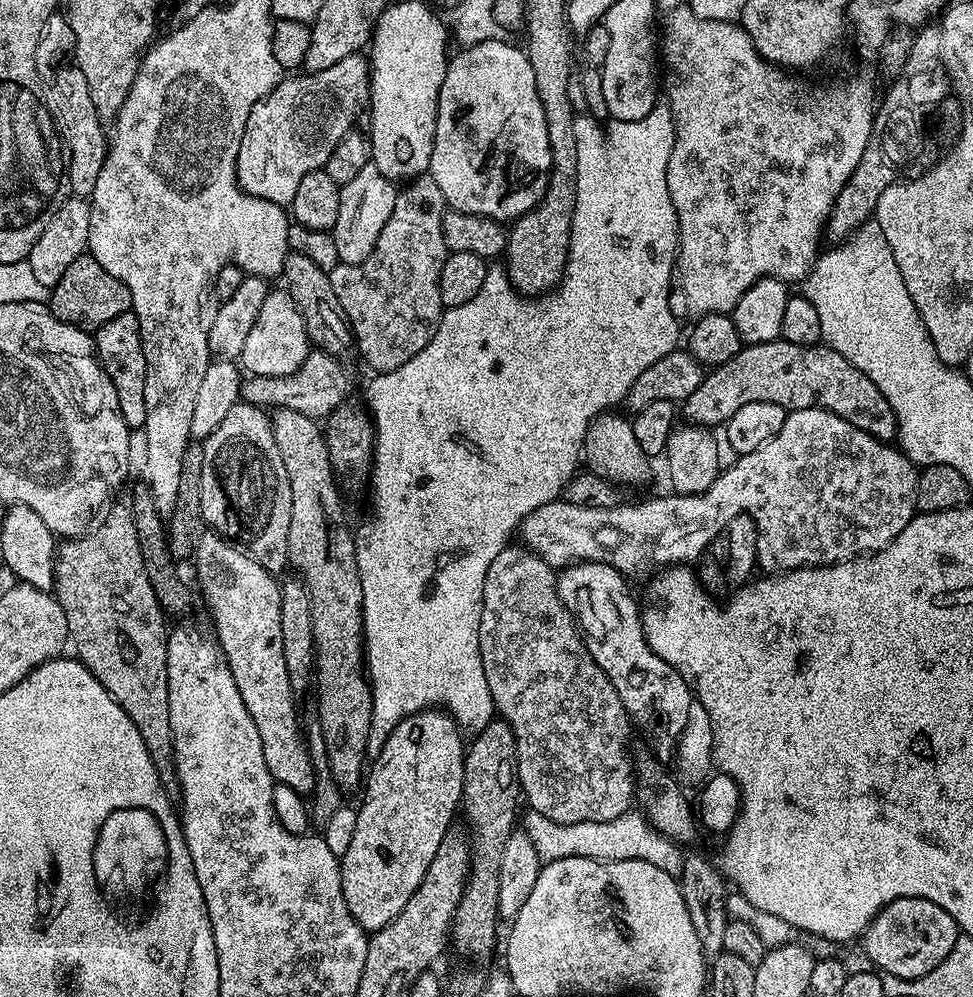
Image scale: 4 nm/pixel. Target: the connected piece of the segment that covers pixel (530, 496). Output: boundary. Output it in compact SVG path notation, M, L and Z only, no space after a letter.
M660 102L657 103L654 110L650 110L650 114L646 114L646 118L635 120L634 122L609 119L606 127L608 129L603 132L600 129L603 127L601 127L598 121L587 114L577 115L576 121L574 122L574 138L578 138L578 194L576 195L574 222L572 223L572 233L570 234L568 270L564 273L563 280L551 292L541 295L539 298L529 298L527 295L521 294L513 288L511 280L508 279L508 273L503 267L489 267L488 273L486 274L486 282L482 282L482 290L478 290L478 294L474 294L474 298L470 298L470 302L466 302L462 306L454 306L453 308L447 309L440 318L440 325L434 334L434 338L430 338L430 342L426 346L422 346L422 350L418 350L418 354L414 354L414 358L410 358L410 362L402 362L402 366L398 366L398 370L390 370L389 372L373 375L371 377L373 380L368 384L368 404L366 403L366 408L372 417L372 422L376 430L376 447L372 453L372 470L370 473L370 481L372 480L372 520L366 521L360 529L357 527L354 537L356 540L358 574L360 575L360 581L364 583L364 654L366 657L366 668L370 673L370 683L372 686L372 738L370 744L373 749L378 750L384 745L386 738L394 730L394 726L404 716L409 716L415 712L423 712L426 708L446 706L448 715L468 734L480 732L494 719L497 711L494 702L490 698L490 686L486 686L486 670L482 670L482 654L478 646L478 626L482 618L482 590L486 582L486 570L490 570L490 562L494 562L494 558L498 558L498 554L511 541L508 539L514 536L514 533L519 529L520 523L522 523L525 517L529 516L534 510L538 510L538 506L548 504L552 500L561 499L562 493L567 489L569 482L572 481L573 476L576 475L578 469L581 467L586 430L595 416L599 416L601 412L615 409L617 407L616 403L619 400L620 403L627 401L628 392L634 386L634 382L638 376L646 370L646 366L654 366L654 362L658 362L658 358L666 358L666 354L677 351L679 344L676 343L679 340L681 343L682 332L680 336L680 324L676 321L677 313L674 311L674 304L670 299L670 293L674 288L674 269L676 267L676 254L680 242L680 227L676 221L674 202L670 202L670 190L666 186L666 166L670 162L670 150L674 150L674 138L676 137L676 127L674 126L672 112L668 108L667 103Z

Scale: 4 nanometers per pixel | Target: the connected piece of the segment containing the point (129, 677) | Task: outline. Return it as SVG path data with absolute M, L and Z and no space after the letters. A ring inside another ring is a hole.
M127 503L115 504L107 509L108 517L104 521L101 519L87 534L79 538L65 539L59 545L56 554L54 595L66 614L68 638L71 647L76 647L75 659L88 667L90 674L94 674L94 678L98 678L104 689L120 703L122 710L126 710L130 722L138 726L138 734L142 734L142 742L146 742L146 750L156 763L162 786L168 791L169 797L176 798L180 794L180 783L176 764L172 760L174 734L170 730L166 674L170 624L167 624L169 621L166 619L166 613L161 608L154 594L154 586L150 586L150 578L144 569L142 550L138 546L138 534L134 530L132 509Z

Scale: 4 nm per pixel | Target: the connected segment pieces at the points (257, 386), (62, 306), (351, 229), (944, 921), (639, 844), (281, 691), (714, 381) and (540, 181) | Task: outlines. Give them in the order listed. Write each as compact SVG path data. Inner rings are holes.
M309 351L306 362L289 376L248 376L242 384L242 400L246 404L269 406L273 409L298 410L313 418L327 418L345 403L352 388L352 376L344 369L345 361L329 352Z
M85 254L74 258L74 263L66 269L66 274L58 278L56 285L50 289L46 303L54 318L92 334L97 328L106 326L110 318L118 318L118 314L129 311L132 299L130 290L126 290L126 286L118 282L110 270L102 267L90 254Z
M371 162L362 166L362 170L358 170L358 174L350 178L350 182L343 184L340 189L338 222L331 231L342 264L357 264L370 258L374 246L378 246L378 234L382 234L390 214L394 214L397 191L397 185L386 179Z
M898 898L887 904L864 931L863 955L881 973L913 980L934 970L934 966L938 966L942 958L946 958L946 954L954 950L957 935L954 918L950 918L950 914L942 910L942 906L934 906L934 902L926 898Z
M629 810L623 812L618 818L610 818L610 822L574 822L573 824L559 824L550 818L546 818L542 814L534 811L527 813L528 817L523 817L522 828L528 833L530 842L534 842L534 846L538 850L541 861L551 862L554 860L641 860L646 862L649 868L657 868L662 870L665 876L679 878L683 872L683 864L685 853L680 853L677 845L663 836L647 820L645 813L640 810Z
M208 534L212 536L204 536L195 541L194 544L194 557L196 556L196 576L200 579L200 592L204 595L204 600L208 603L208 612L212 615L212 624L216 627L216 632L214 631L215 639L218 641L220 646L220 651L224 653L224 657L226 658L226 662L230 666L230 674L234 674L234 686L238 686L238 694L242 694L242 702L246 702L246 711L249 712L250 718L254 718L254 727L258 729L258 738L262 738L262 758L266 758L266 770L270 770L270 774L272 775L273 781L275 783L281 784L282 786L290 786L290 790L294 790L295 792L299 792L301 794L308 794L313 791L316 787L316 769L312 766L312 756L308 753L308 746L305 740L305 737L302 735L302 728L300 732L300 720L296 717L296 700L297 697L294 695L292 691L292 687L290 686L290 674L286 674L286 658L282 654L282 614L280 611L282 610L282 602L280 601L280 586L281 581L277 579L273 573L266 571L258 562L254 562L254 558L251 554L244 551L243 548L237 546L233 541L225 538L223 535L220 534Z
M779 339L765 344L749 344L741 347L739 354L730 358L730 362L711 369L698 386L698 390L694 390L690 398L682 401L682 416L689 424L698 424L711 430L720 424L727 424L731 416L738 414L738 410L746 406L746 402L774 402L788 412L807 408L830 410L846 418L846 422L858 426L860 430L866 430L874 438L885 442L897 439L894 410L890 410L890 402L886 402L882 390L878 390L878 386L874 386L874 382L870 382L870 378L866 378L866 374L862 374L858 366L854 366L842 354L838 354L823 343L794 346L794 342Z
M507 39L470 45L453 55L436 107L436 133L428 172L442 189L445 205L453 212L485 216L501 222L515 222L544 197L552 160L520 160L520 136L524 124L516 124L516 47Z

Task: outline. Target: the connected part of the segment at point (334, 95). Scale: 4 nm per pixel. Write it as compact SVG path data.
M364 54L342 58L327 70L289 76L250 110L236 159L240 187L251 196L281 206L291 205L298 182L306 174L323 169L341 138L353 131L352 123L363 112L365 115L372 99L370 60Z

